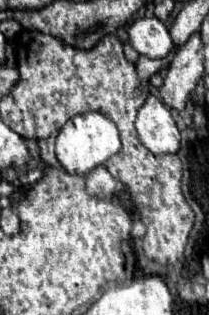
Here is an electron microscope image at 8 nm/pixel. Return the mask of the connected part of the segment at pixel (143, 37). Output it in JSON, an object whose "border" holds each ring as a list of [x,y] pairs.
{"border":[[[157,17],[137,19],[127,33],[133,49],[149,59],[163,59],[175,47],[169,29]]]}

